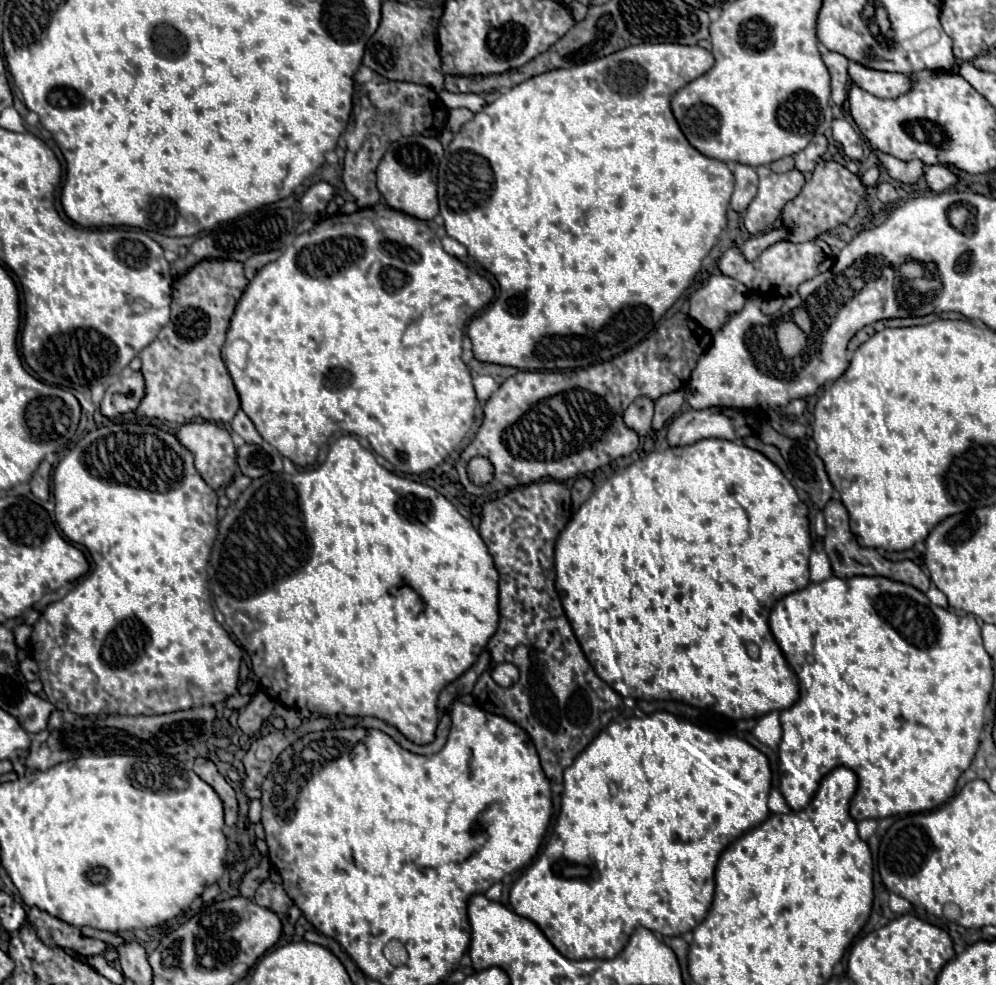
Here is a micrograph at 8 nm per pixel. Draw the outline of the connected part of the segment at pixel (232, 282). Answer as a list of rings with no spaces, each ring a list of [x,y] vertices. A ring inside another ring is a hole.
[[[202,260],[186,276],[182,276],[174,282],[172,320],[168,326],[164,326],[160,330],[158,340],[148,344],[140,352],[142,374],[146,380],[146,396],[136,410],[138,416],[170,420],[170,422],[178,422],[178,424],[190,422],[198,416],[204,420],[216,420],[222,424],[228,424],[234,418],[234,414],[240,408],[240,400],[238,400],[234,382],[226,370],[226,364],[220,356],[220,350],[222,350],[236,302],[240,300],[246,286],[248,286],[248,280],[244,276],[244,266],[234,260]]]

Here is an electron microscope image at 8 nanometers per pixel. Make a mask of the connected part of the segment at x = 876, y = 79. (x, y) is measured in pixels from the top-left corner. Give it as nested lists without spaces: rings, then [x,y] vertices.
[[[850,62],[848,74],[856,86],[862,90],[878,96],[878,98],[896,98],[908,92],[912,86],[912,78],[908,74],[890,74],[890,72],[878,72],[864,68],[856,62]]]

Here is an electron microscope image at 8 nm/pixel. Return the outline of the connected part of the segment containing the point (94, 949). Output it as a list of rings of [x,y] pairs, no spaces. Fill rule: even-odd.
[[[30,910],[28,920],[36,928],[42,942],[48,946],[60,946],[66,950],[72,948],[72,952],[86,956],[86,958],[96,956],[96,954],[104,954],[104,950],[108,948],[102,940],[84,938],[76,926],[70,926],[58,918],[52,918],[42,910]]]

